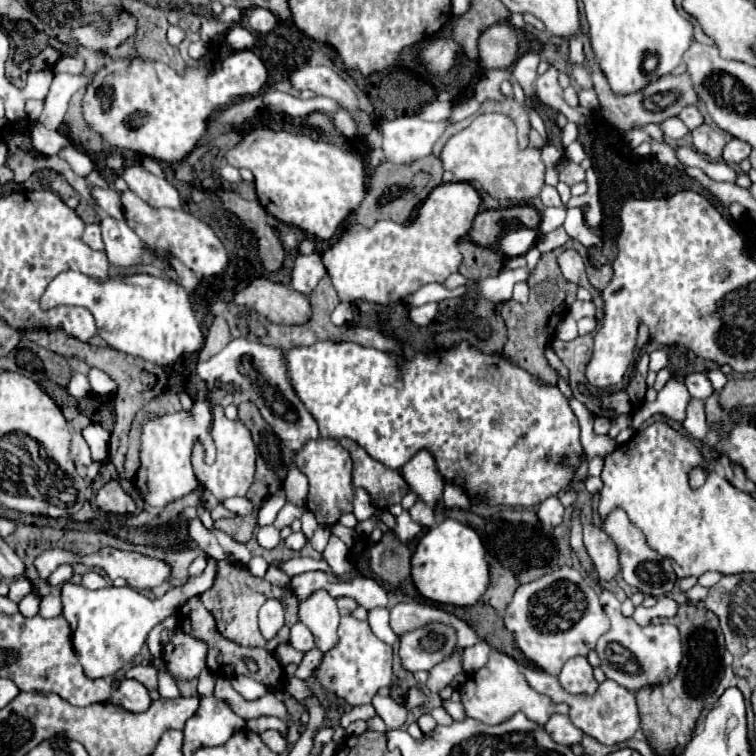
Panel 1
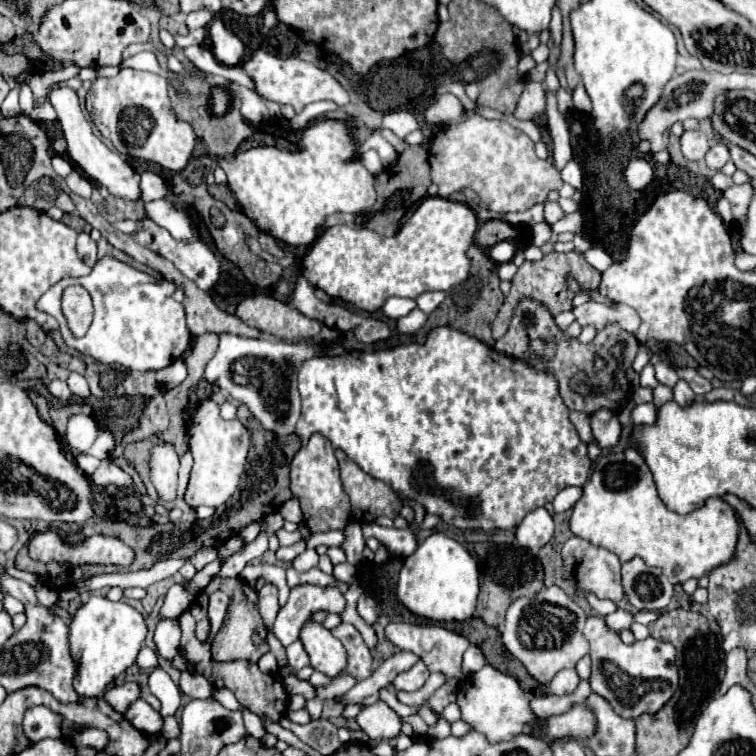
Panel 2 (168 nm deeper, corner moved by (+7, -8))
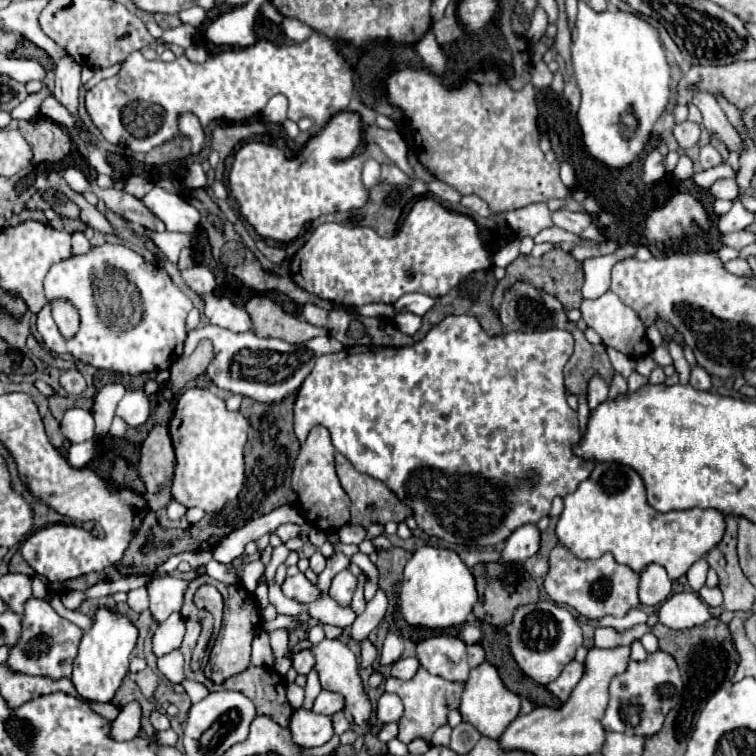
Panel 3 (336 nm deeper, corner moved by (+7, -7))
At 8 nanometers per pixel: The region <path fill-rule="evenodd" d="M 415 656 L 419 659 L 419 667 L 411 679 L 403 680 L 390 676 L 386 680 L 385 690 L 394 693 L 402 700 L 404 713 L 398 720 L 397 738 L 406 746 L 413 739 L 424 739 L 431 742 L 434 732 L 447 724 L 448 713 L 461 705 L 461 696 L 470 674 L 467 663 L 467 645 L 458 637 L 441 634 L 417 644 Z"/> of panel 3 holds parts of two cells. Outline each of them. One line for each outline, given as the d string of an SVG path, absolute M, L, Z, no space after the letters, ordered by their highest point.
M430 635L417 644L415 656L419 659L419 666L430 674L449 681L467 682L471 670L467 663L467 645L458 637Z
M419 666L416 674L411 679L403 680L390 676L386 680L385 690L388 693L394 693L402 700L404 713L398 720L398 735L397 738L406 746L413 739L424 739L431 742L434 732L447 724L448 713L457 709L461 705L461 696L464 692L465 682L449 681L444 677L432 675L426 668Z

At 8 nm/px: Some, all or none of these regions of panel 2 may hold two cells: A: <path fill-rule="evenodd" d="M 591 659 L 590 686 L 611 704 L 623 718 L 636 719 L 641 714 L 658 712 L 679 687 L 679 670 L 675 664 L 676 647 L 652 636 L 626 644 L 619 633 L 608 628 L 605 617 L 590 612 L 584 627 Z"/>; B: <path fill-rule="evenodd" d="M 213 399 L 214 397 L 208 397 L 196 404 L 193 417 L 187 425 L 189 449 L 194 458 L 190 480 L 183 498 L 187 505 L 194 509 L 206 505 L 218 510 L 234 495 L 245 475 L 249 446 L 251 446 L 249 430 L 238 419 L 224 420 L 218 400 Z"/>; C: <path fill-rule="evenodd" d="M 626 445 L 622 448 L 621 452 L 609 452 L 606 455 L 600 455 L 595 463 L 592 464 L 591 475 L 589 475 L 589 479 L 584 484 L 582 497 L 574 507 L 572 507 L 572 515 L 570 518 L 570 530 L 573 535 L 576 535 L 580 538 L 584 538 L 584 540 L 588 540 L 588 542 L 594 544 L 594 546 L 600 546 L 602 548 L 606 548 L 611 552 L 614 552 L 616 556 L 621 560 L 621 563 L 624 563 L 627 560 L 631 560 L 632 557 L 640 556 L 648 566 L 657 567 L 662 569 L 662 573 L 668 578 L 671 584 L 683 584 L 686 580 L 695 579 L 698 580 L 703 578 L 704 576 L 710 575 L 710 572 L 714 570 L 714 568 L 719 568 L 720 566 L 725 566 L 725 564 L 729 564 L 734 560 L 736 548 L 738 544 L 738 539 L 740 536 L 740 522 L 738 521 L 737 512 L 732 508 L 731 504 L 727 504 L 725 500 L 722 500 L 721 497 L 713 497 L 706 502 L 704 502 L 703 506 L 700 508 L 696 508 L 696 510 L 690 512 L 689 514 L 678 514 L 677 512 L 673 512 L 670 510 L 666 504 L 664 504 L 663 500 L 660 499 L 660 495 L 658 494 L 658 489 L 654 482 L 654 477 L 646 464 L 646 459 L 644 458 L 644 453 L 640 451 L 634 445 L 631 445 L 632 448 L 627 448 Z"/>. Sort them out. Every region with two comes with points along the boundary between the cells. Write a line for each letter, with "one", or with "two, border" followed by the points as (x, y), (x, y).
A: one
B: one
C: one

